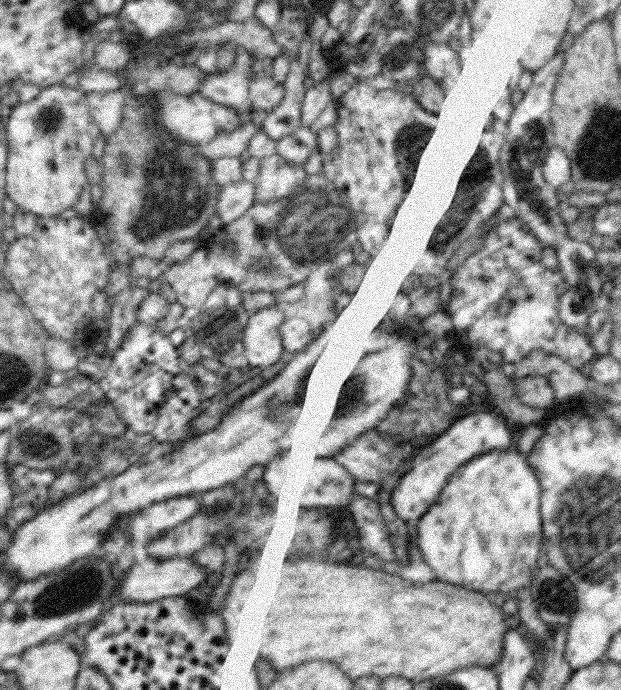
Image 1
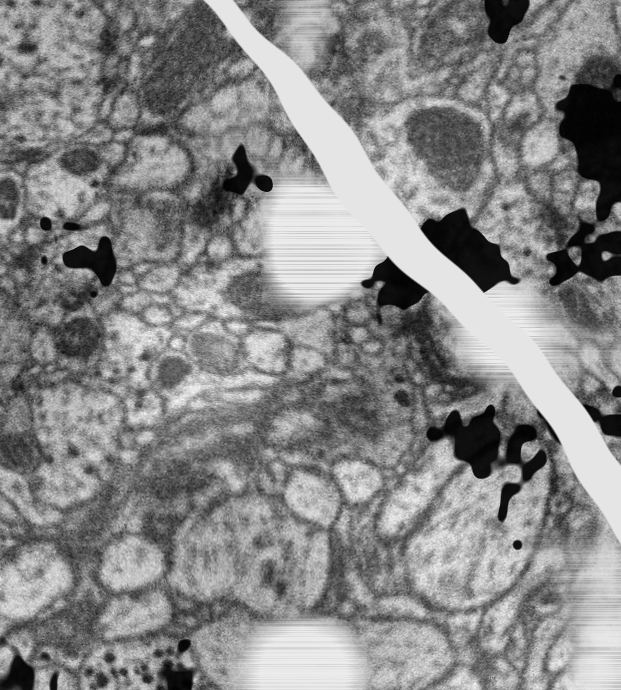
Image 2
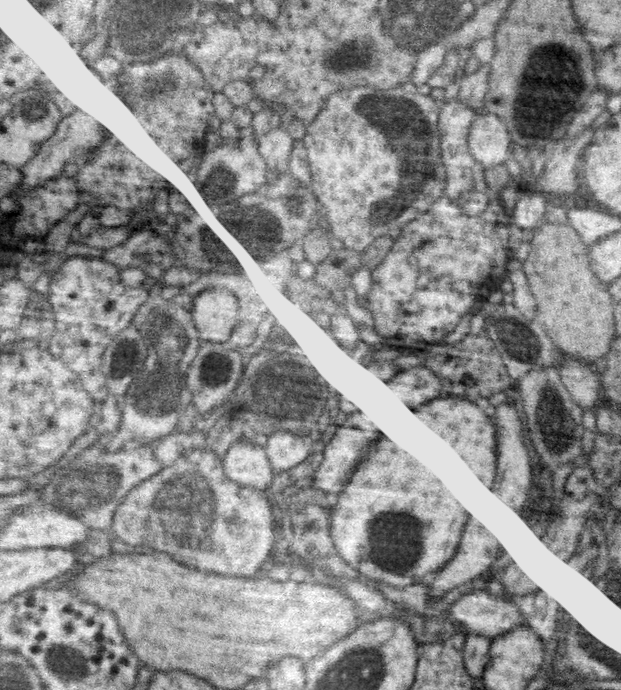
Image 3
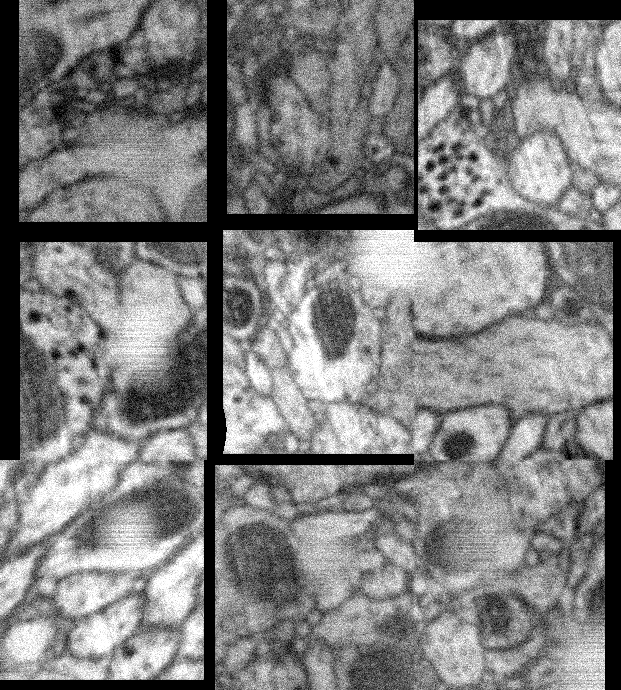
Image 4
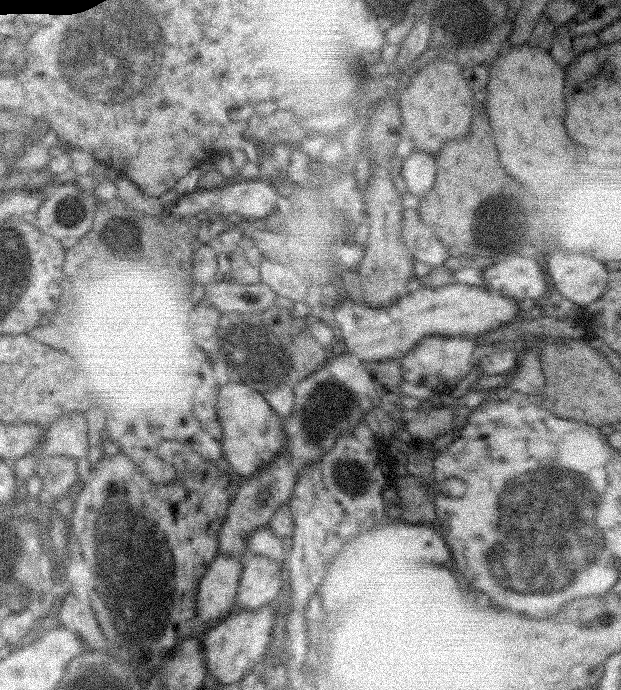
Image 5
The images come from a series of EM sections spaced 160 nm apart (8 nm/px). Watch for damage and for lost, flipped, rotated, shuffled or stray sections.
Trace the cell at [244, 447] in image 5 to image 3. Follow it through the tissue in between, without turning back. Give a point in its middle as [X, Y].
[215, 311]

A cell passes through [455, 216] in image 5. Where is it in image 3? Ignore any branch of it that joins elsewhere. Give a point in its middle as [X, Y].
[542, 75]

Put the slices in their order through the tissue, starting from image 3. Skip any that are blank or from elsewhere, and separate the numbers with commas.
3, 2, 1, 4, 5

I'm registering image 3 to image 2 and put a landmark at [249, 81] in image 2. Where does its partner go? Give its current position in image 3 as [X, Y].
[232, 33]

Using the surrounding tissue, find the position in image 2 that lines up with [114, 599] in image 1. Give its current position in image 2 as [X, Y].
[119, 624]

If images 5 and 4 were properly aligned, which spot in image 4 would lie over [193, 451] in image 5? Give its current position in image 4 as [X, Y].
[93, 313]

